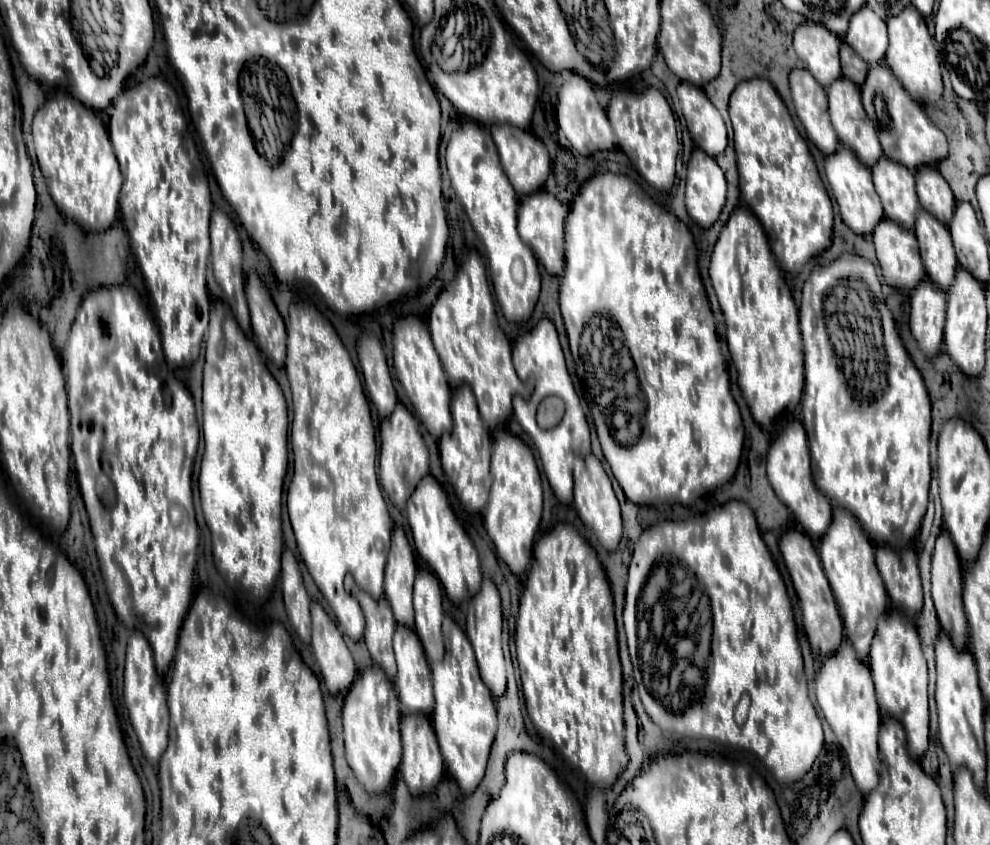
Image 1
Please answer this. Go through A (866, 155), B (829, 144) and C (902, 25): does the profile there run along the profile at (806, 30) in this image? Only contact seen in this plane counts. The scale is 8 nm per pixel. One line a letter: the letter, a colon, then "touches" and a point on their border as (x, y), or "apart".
A: touches (833, 81)
B: touches (813, 76)
C: apart

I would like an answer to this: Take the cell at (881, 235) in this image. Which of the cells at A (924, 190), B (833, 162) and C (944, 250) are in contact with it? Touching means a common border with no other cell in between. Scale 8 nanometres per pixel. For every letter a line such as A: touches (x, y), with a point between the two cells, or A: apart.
A: apart
B: touches (876, 224)
C: touches (919, 252)

